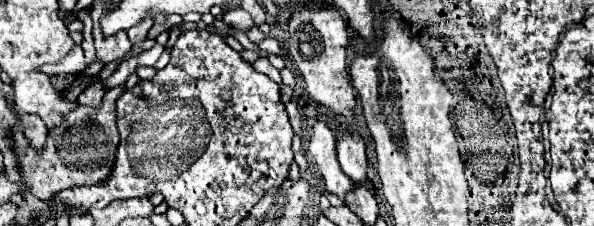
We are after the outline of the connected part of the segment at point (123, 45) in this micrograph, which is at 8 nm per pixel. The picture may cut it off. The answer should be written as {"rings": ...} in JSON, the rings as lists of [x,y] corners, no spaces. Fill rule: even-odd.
{"rings":[[[94,31],[94,45],[96,45],[96,55],[104,65],[114,59],[124,59],[126,51],[132,49],[126,31],[118,31],[116,35],[110,37],[104,37],[100,31]]]}

